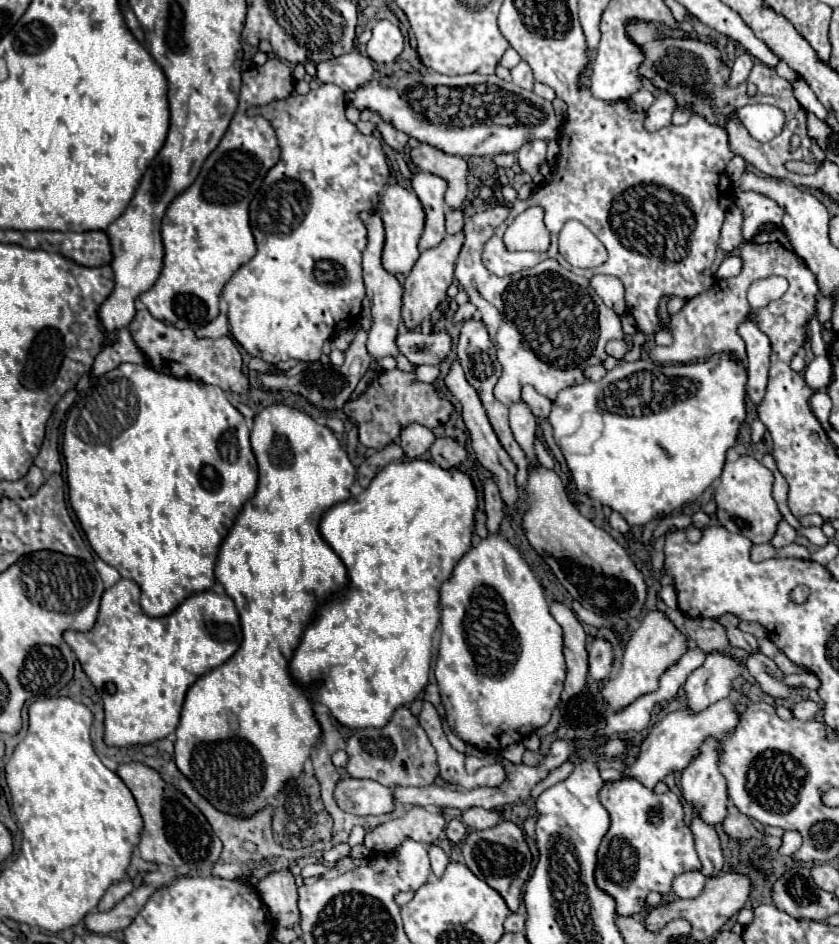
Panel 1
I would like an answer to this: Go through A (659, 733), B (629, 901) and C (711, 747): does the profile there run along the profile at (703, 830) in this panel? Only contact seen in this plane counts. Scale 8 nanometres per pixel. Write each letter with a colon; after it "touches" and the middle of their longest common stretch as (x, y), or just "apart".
A: apart
B: touches (695, 848)
C: touches (701, 817)

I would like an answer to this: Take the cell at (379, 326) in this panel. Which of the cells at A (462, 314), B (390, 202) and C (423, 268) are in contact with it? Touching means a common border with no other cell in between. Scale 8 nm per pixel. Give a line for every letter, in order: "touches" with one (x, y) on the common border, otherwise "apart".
A: apart
B: touches (382, 247)
C: touches (401, 302)

